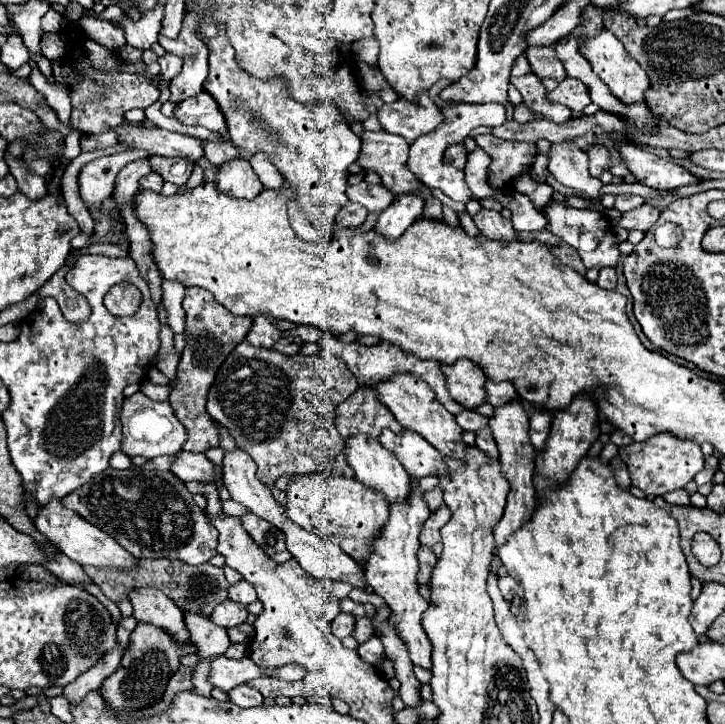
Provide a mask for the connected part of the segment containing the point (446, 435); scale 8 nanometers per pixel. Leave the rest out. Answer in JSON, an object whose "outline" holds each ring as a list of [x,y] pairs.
{"outline":[[[411,374],[393,376],[389,382],[381,382],[375,386],[381,402],[395,414],[397,422],[411,432],[417,432],[425,440],[431,442],[443,456],[463,458],[467,454],[467,444],[463,440],[463,428],[457,424],[455,416],[445,410],[445,406],[433,396],[433,390],[423,380],[415,380]]]}

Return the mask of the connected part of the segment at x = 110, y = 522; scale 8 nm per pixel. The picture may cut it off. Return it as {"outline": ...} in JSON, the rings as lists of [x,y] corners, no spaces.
{"outline":[[[107,468],[97,474],[91,482],[79,486],[65,498],[61,498],[63,506],[75,510],[83,520],[101,528],[109,536],[113,536],[127,552],[135,558],[175,558],[191,566],[205,564],[217,554],[217,530],[211,526],[205,512],[193,502],[193,494],[187,486],[171,472],[171,470],[115,470]]]}

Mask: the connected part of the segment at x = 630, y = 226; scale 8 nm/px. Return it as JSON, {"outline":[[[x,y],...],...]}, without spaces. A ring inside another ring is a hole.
{"outline":[[[643,204],[631,212],[625,212],[619,220],[617,220],[617,226],[623,226],[627,230],[643,230],[647,232],[659,218],[659,210],[649,206],[649,204]]]}

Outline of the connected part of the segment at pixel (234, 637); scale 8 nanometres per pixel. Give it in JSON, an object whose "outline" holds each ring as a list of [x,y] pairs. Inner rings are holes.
{"outline":[[[243,622],[241,626],[235,626],[235,628],[229,628],[227,630],[227,634],[229,634],[229,638],[231,638],[231,642],[251,642],[253,640],[253,636],[255,636],[255,630],[253,630],[253,626],[249,626],[247,622]]]}

